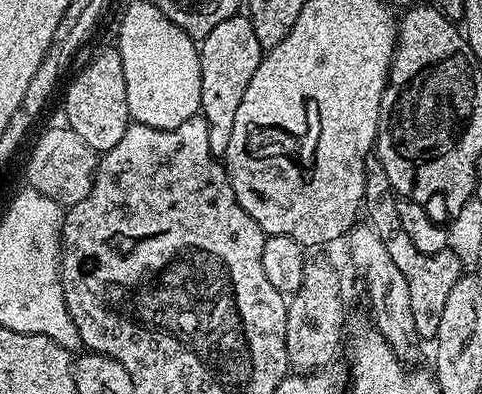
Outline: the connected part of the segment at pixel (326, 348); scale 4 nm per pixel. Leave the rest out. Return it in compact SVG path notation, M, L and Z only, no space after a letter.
M307 261L304 284L286 303L286 351L291 367L298 372L313 372L329 367L342 346L342 329L346 326L346 302L342 299L342 282L330 266Z

